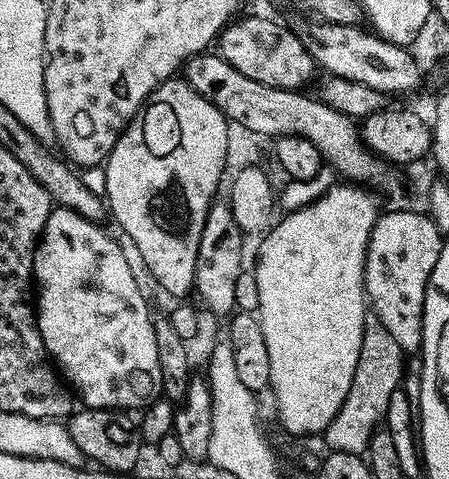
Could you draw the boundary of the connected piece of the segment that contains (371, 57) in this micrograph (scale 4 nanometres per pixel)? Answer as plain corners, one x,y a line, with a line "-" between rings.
323,21
315,25
313,43
309,42
307,49
323,70
325,67
328,75
360,82
387,95
412,91
421,83
423,68
416,63
409,48
383,39
375,32
366,32
361,26
334,25

